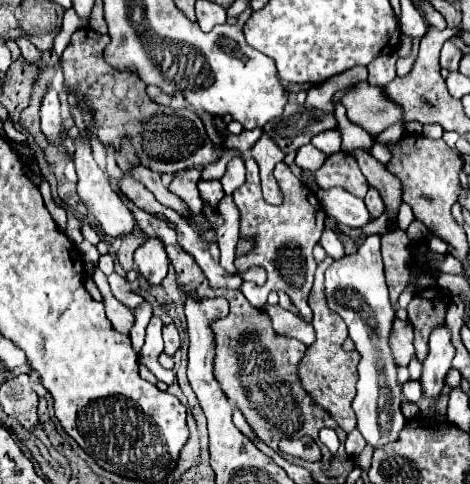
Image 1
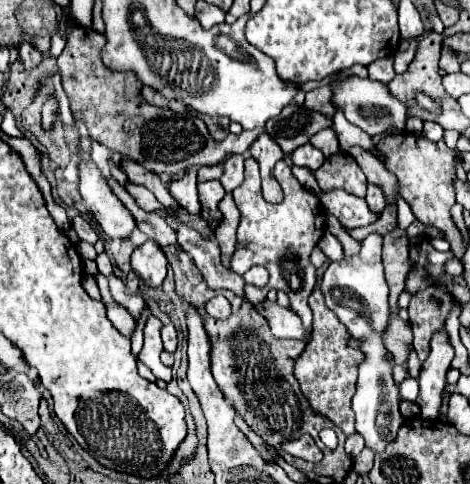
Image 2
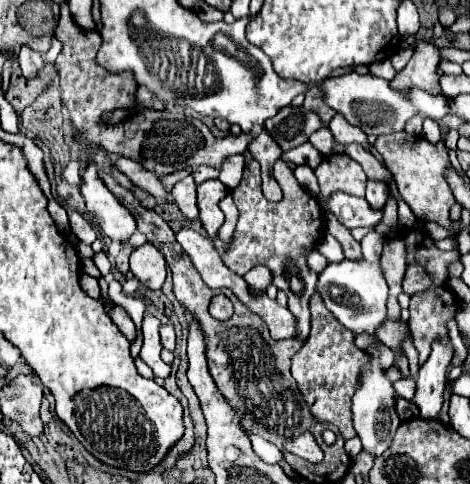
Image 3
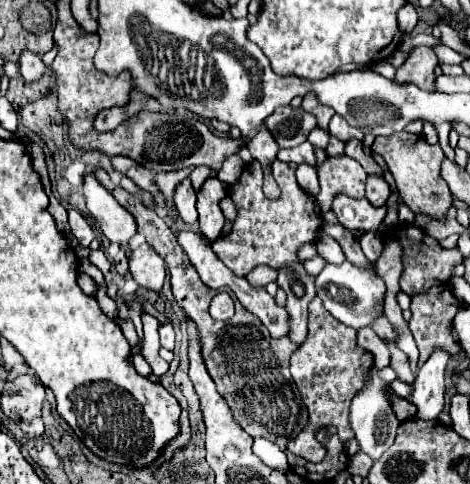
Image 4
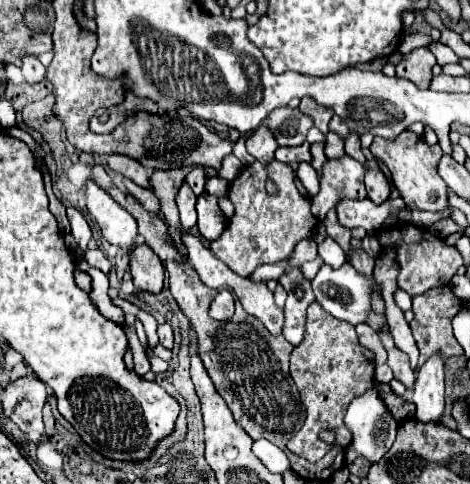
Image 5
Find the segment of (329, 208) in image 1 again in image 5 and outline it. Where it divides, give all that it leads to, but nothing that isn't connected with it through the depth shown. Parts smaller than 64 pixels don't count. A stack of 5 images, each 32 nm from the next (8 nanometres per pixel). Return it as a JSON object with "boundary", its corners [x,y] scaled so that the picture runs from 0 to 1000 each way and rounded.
{"boundary":[[[728,409],[719,417],[719,459],[732,471],[774,471],[779,479],[800,479],[830,442],[847,442],[860,430],[860,413],[821,413],[817,421],[800,426],[791,413],[745,413]]]}

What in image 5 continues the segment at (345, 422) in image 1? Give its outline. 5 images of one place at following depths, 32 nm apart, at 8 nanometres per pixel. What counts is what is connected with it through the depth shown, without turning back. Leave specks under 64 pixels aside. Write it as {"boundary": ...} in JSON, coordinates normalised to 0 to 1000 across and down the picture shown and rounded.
{"boundary":[[[664,624],[655,636],[651,694],[643,711],[626,719],[617,740],[617,773],[634,798],[655,860],[643,888],[613,913],[613,930],[651,946],[655,955],[677,955],[702,930],[698,917],[677,905],[685,888],[711,888],[715,913],[736,926],[749,909],[749,893],[736,884],[728,864],[745,826],[791,802],[796,756],[796,731],[762,711],[757,682],[745,669],[698,653],[677,624]]]}

